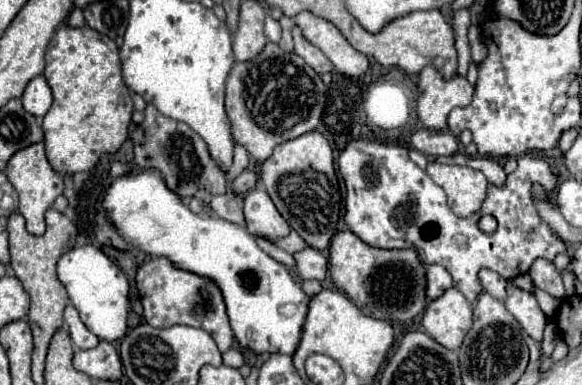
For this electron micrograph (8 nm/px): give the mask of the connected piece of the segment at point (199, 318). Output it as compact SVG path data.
M161 256L157 260L147 260L139 268L137 288L139 288L147 324L151 324L155 328L169 328L169 326L177 326L177 324L203 328L211 334L211 338L215 338L221 352L231 348L233 330L229 324L223 294L213 280L193 274L193 272L187 272L187 270L181 270L169 258Z

